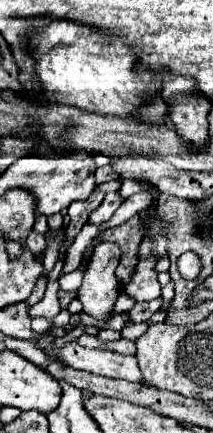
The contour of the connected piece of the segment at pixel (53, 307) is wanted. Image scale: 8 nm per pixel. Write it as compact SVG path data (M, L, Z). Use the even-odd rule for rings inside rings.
M58 280L47 283L46 291L41 302L39 301L30 307L29 315L31 318L40 316L50 319L61 311L57 295L59 288Z

